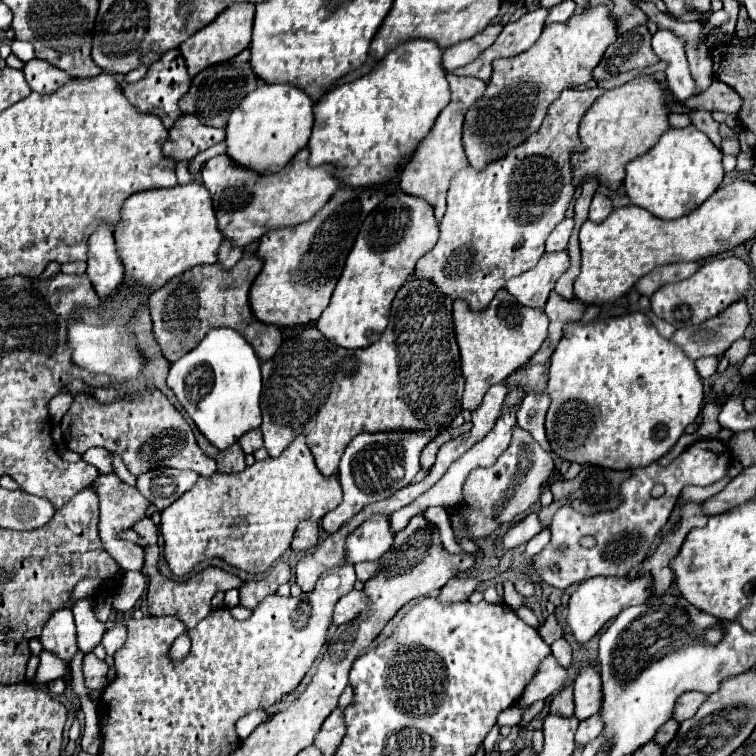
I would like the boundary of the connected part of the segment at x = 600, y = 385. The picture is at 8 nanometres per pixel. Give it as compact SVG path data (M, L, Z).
M643 312L589 324L567 324L563 340L549 362L547 392L551 406L545 430L553 454L577 464L599 462L601 468L611 470L633 470L659 460L677 444L685 428L695 422L703 404L703 382L693 360L665 340Z

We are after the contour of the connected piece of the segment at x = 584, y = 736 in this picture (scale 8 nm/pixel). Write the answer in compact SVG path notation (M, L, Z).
M591 716L591 718L583 720L575 732L575 744L583 746L583 744L591 742L601 732L601 728L603 728L603 722L599 716Z

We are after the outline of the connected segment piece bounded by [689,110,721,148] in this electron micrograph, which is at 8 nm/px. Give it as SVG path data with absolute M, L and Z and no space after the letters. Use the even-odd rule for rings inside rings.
M693 110L689 116L691 116L693 124L695 124L699 130L703 130L703 132L709 136L709 140L711 140L717 148L721 148L719 122L715 122L715 120L711 118L711 112L707 112L707 110Z

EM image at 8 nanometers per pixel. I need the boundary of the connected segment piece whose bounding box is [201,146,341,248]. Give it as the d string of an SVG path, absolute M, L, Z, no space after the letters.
M307 146L299 150L287 166L269 174L239 166L227 154L219 154L203 166L201 178L205 188L211 192L221 234L241 248L261 238L267 230L307 222L319 212L319 208L323 208L323 204L327 204L327 200L341 186L333 164L321 164L315 168L309 166Z

